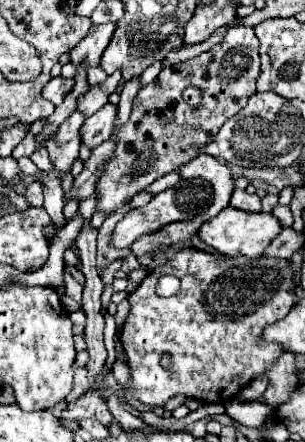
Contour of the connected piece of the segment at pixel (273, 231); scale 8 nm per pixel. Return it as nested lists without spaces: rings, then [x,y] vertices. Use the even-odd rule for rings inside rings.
[[[233,206],[223,208],[217,216],[213,216],[209,222],[205,222],[199,230],[199,236],[203,242],[207,242],[209,246],[213,246],[217,252],[227,254],[227,256],[249,256],[249,258],[257,258],[265,252],[265,248],[269,246],[269,242],[283,230],[281,222],[273,216],[273,214],[265,214],[265,212],[245,212],[245,210],[237,210]]]

